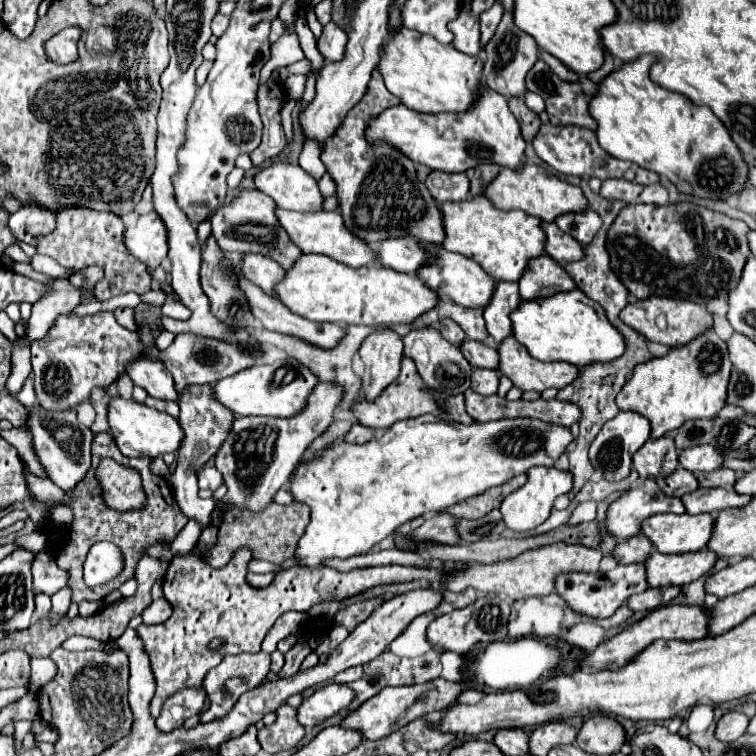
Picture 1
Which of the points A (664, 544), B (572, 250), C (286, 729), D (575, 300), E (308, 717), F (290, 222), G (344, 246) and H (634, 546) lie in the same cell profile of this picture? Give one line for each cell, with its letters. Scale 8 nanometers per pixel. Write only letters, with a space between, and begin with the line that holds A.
A
B
C
D
E
F G
H

